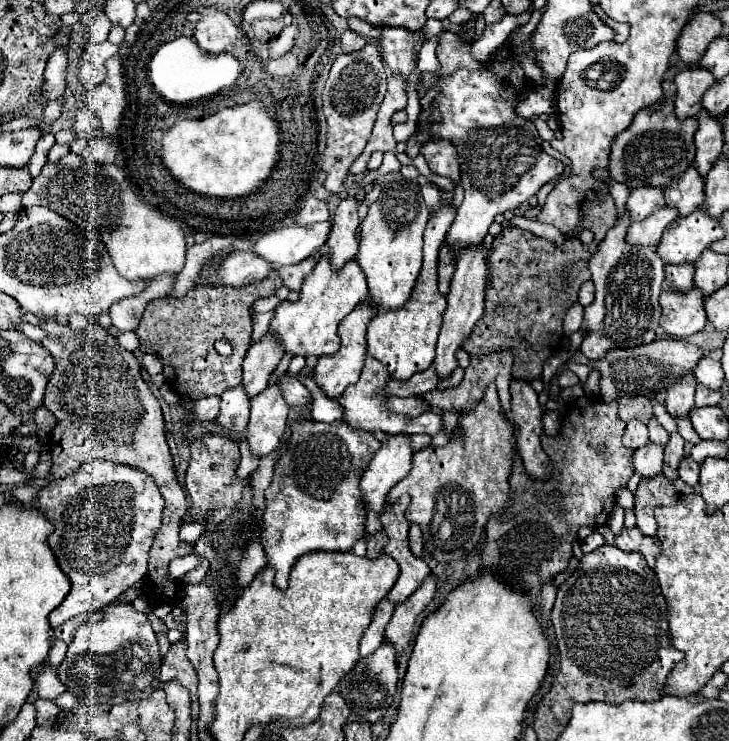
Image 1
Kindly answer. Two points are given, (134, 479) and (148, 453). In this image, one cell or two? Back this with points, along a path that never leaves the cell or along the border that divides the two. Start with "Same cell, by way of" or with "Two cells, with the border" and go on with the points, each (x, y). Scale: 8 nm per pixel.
Two cells, with the border (82, 466), (87, 461), (102, 459), (132, 465), (146, 471), (158, 485), (165, 500), (161, 527)

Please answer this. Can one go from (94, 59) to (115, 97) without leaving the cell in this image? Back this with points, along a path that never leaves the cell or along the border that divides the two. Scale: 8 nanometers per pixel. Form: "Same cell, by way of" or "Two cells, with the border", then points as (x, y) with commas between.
Two cells, with the border (96, 86), (98, 86), (98, 84), (101, 84), (106, 79), (107, 72), (105, 63), (111, 57), (114, 57), (118, 53)

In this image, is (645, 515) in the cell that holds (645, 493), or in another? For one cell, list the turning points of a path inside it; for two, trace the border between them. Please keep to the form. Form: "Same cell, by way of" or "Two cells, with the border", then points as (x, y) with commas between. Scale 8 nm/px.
Same cell, by way of (638, 511)

